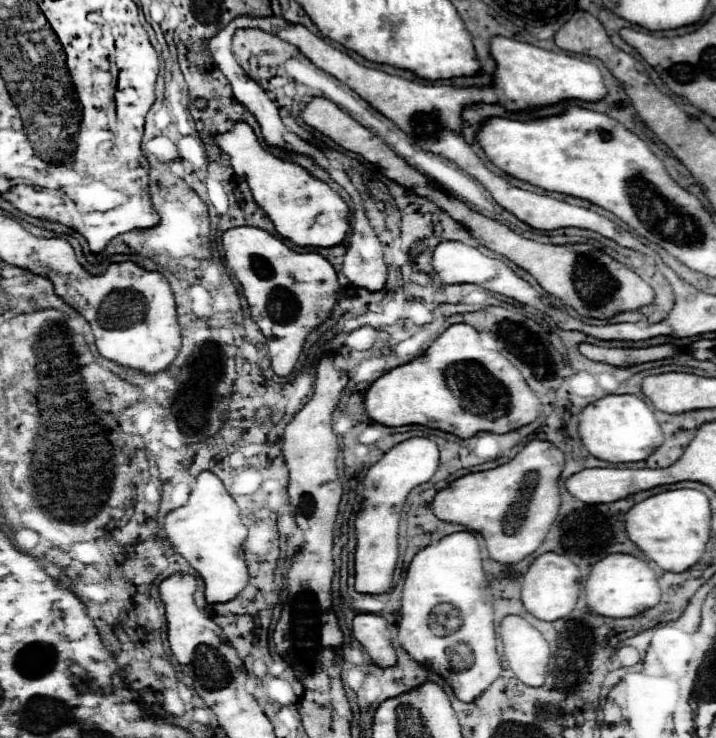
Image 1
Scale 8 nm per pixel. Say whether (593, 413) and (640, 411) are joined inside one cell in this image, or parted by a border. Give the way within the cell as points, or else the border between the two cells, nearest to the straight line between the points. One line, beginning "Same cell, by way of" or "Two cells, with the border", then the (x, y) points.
Same cell, by way of (627, 416)

